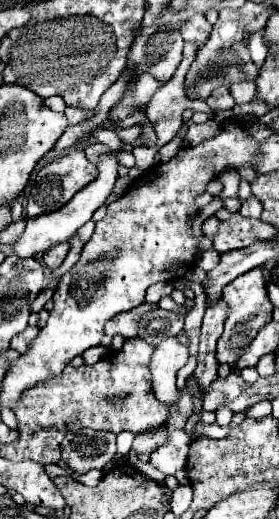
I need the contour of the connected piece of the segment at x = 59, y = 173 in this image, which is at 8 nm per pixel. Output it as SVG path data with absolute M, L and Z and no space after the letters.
M71 146L65 156L53 160L41 172L37 172L31 186L27 186L27 202L25 202L27 216L33 218L39 214L47 214L51 210L59 210L59 206L65 206L79 190L83 190L83 186L93 182L95 176L97 176L97 166L85 158L83 148Z

